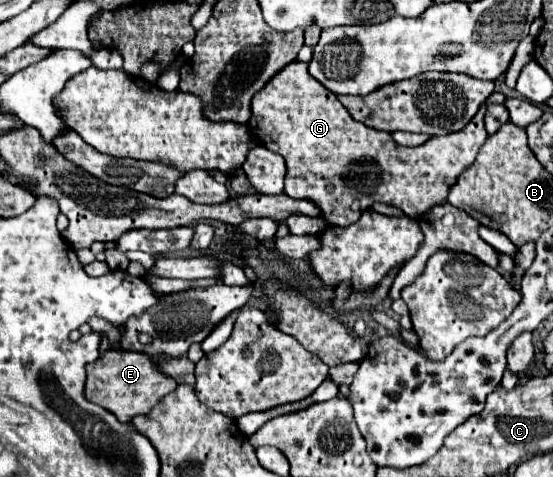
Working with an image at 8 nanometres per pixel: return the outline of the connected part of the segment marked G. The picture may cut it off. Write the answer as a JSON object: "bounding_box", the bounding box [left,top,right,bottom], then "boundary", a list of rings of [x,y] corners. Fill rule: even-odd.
{"bounding_box":[247,60,505,228],"boundary":[[[295,60],[255,94],[251,102],[253,116],[247,126],[265,148],[285,158],[287,174],[283,192],[291,198],[305,198],[319,204],[323,218],[343,228],[357,222],[361,212],[369,210],[375,202],[391,204],[409,218],[417,218],[429,208],[443,204],[449,186],[475,162],[479,148],[487,140],[483,126],[485,106],[503,100],[505,96],[499,92],[491,94],[473,120],[459,132],[429,138],[415,148],[395,146],[389,150],[385,144],[393,142],[391,134],[371,130],[363,122],[353,120],[337,96],[311,78],[307,64]]]}

